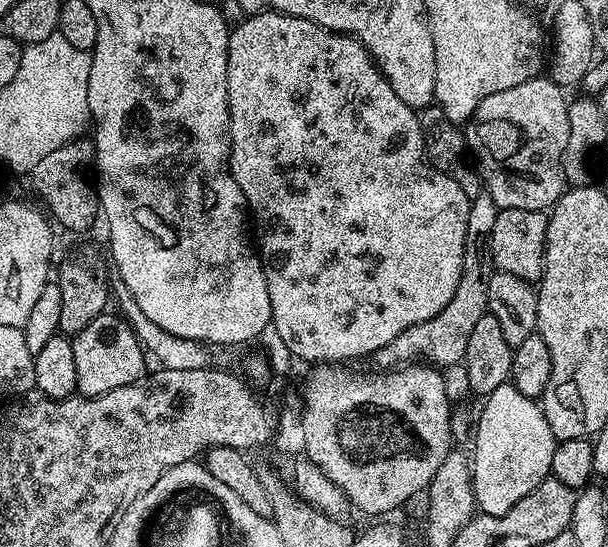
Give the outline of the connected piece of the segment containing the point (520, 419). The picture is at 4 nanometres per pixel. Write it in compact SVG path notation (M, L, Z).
M508 382L497 386L482 401L483 413L479 416L479 425L475 428L475 452L473 451L473 475L471 481L475 487L475 502L478 511L484 516L503 516L505 510L513 510L529 490L533 490L546 476L551 475L553 450L557 443L553 430L545 418L542 407L532 397L521 394L515 385Z

